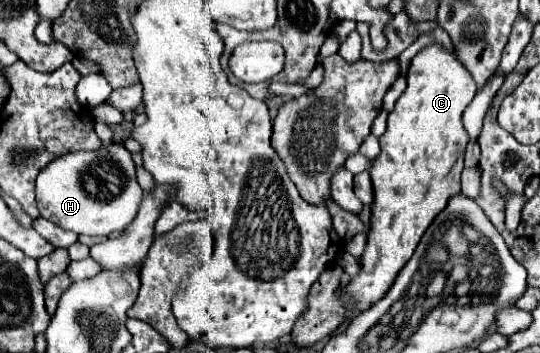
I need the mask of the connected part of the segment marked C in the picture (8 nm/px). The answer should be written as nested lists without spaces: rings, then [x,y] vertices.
[[[433,43],[421,49],[411,59],[411,67],[407,73],[407,89],[397,99],[393,111],[387,117],[387,129],[379,137],[381,155],[371,165],[371,181],[375,189],[375,203],[371,211],[373,231],[369,231],[369,241],[361,257],[361,273],[353,277],[349,287],[341,293],[345,305],[349,307],[347,317],[351,315],[353,307],[367,311],[373,303],[377,303],[377,299],[381,299],[381,295],[385,295],[385,291],[397,277],[397,271],[411,259],[425,229],[447,207],[449,199],[459,193],[463,153],[469,141],[469,135],[461,123],[461,115],[465,107],[473,101],[475,93],[477,85],[473,83],[471,73],[463,67],[455,51],[447,51],[439,43]]]

